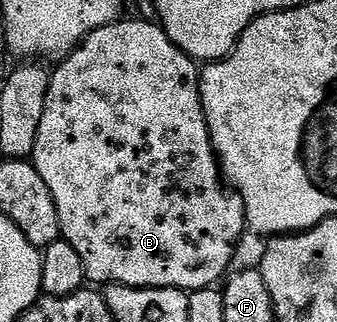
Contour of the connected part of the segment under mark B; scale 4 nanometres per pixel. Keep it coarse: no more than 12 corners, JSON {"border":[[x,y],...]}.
{"border":[[119,19],[32,163],[87,282],[209,289],[246,208],[200,69]]}

